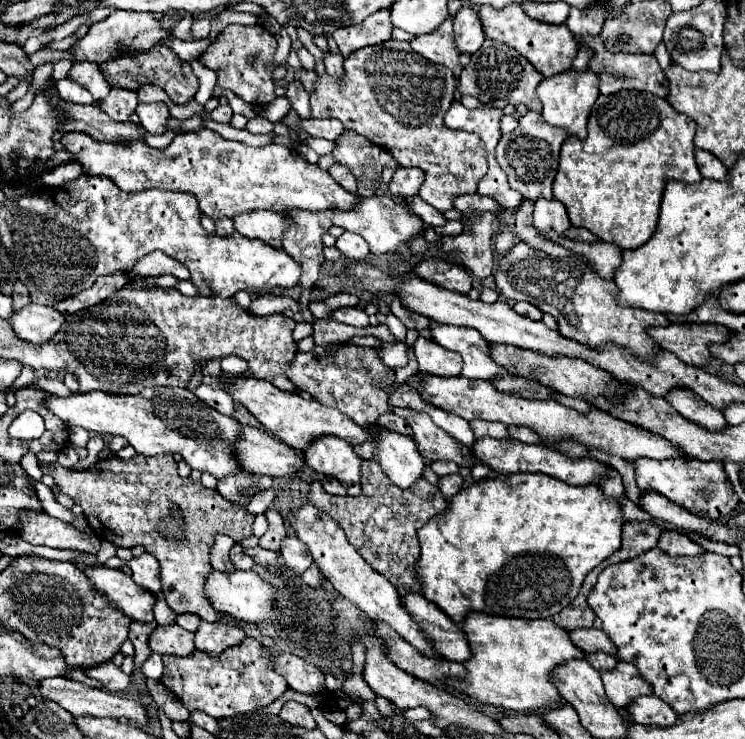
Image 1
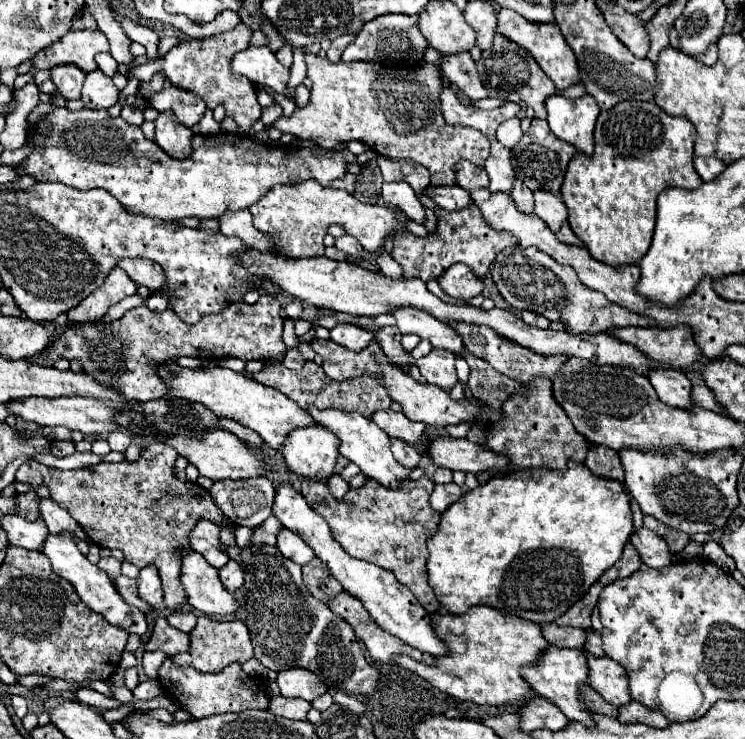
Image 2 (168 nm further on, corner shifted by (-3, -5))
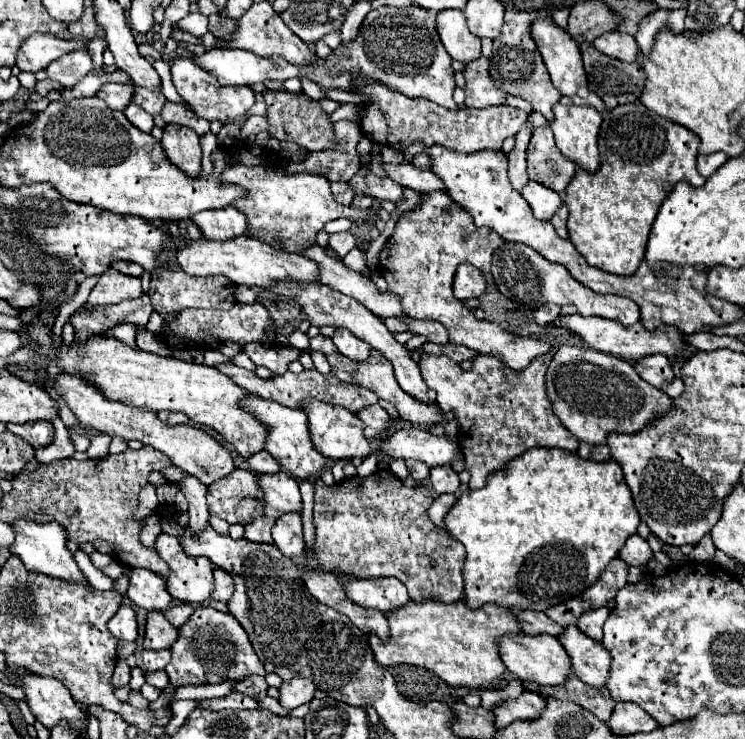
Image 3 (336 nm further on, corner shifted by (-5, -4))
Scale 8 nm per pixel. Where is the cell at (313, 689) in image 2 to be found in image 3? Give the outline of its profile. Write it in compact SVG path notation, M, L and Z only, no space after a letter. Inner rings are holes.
M290 678L280 686L280 704L286 708L296 708L308 704L314 698L316 686L310 678Z

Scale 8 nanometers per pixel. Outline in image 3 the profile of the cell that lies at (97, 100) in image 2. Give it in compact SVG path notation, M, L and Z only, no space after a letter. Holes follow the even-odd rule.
M104 84L100 90L98 90L98 98L104 100L108 104L108 108L112 110L124 110L130 100L132 100L132 94L134 94L134 86L132 84Z

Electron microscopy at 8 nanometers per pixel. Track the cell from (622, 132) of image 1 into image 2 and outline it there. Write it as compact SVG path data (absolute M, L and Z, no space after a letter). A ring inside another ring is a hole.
M622 101L600 113L594 139L594 155L588 157L576 153L562 183L562 199L568 207L568 223L596 261L612 267L636 265L646 255L652 241L658 193L666 187L696 189L702 185L702 179L692 165L696 129L684 117L666 115L660 107L656 107L656 103Z

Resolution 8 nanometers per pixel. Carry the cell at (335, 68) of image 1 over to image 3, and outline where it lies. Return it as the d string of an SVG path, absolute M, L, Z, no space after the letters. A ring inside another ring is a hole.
M356 2L348 14L344 16L344 26L342 26L342 44L348 44L350 40L354 40L354 36L358 36L358 28L364 20L364 16L370 12L370 2Z

